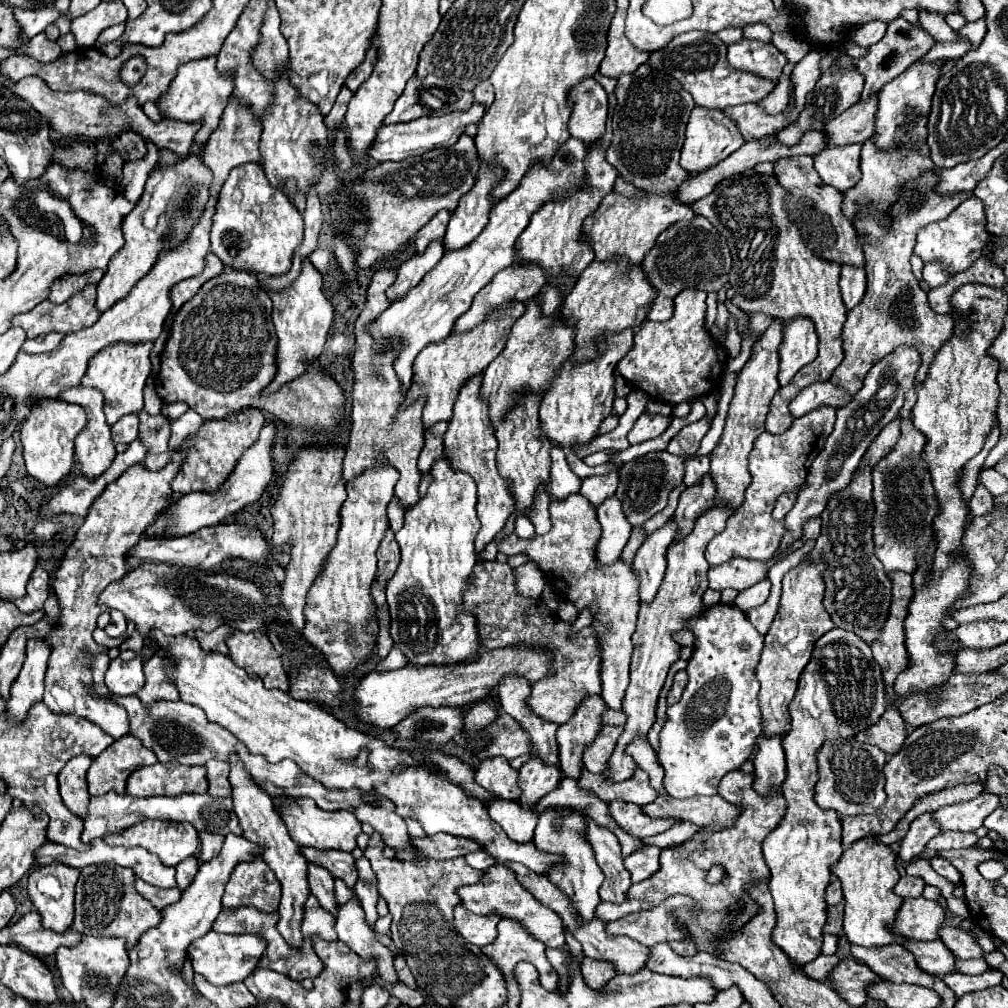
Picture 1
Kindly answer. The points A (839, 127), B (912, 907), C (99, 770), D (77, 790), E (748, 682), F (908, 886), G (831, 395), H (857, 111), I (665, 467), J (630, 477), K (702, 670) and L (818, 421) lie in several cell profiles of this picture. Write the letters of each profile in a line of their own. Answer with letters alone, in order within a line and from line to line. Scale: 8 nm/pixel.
A H
B
C
D
E K
F
G
I J
L

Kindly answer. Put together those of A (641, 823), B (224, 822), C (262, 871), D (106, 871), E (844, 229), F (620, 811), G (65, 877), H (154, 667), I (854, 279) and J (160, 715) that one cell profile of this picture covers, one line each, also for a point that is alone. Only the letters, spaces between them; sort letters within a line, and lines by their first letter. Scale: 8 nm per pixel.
A F
B
C
D
E
G
H
I
J

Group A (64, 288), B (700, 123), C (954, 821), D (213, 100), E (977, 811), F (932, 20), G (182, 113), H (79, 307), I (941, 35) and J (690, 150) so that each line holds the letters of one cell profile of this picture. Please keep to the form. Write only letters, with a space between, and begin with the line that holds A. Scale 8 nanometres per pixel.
A
B J
C E
D G
F I
H

